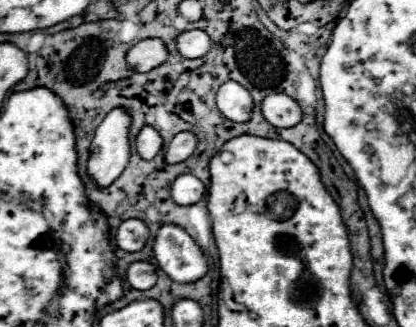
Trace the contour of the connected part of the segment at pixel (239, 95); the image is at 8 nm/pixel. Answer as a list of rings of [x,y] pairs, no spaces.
[[[227,81],[217,91],[217,109],[231,121],[249,121],[253,99],[237,81]]]

